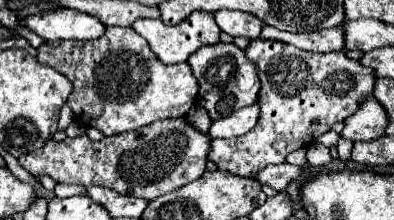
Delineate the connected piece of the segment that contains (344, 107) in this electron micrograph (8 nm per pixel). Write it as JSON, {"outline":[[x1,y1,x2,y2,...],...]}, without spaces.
{"outline":[[258,38,252,40,244,52,256,64,262,84,258,92,258,124,244,136,216,138,208,154,220,170,242,178,254,178,266,166,282,164,290,152,314,144,324,132,332,130,336,122,352,116,360,108,360,102,370,98,374,90,374,70,360,66,360,62,348,58,344,50,306,52,292,44]]}

